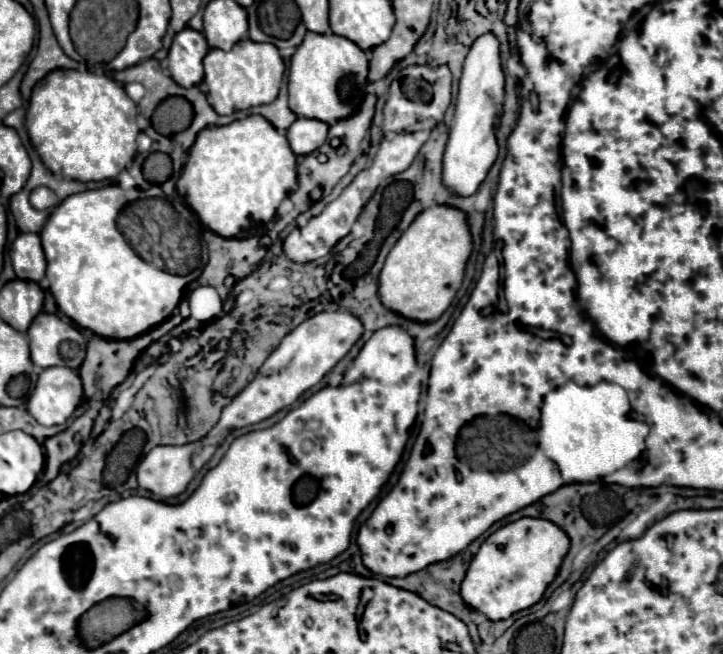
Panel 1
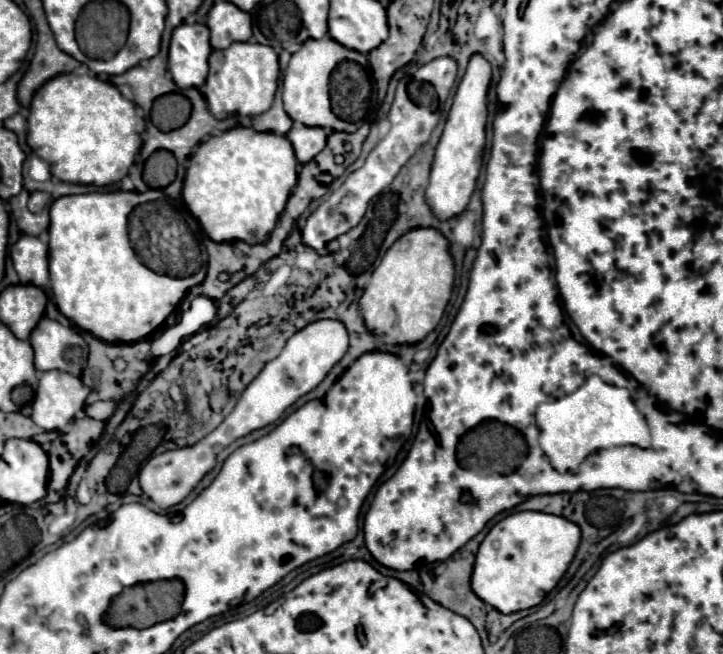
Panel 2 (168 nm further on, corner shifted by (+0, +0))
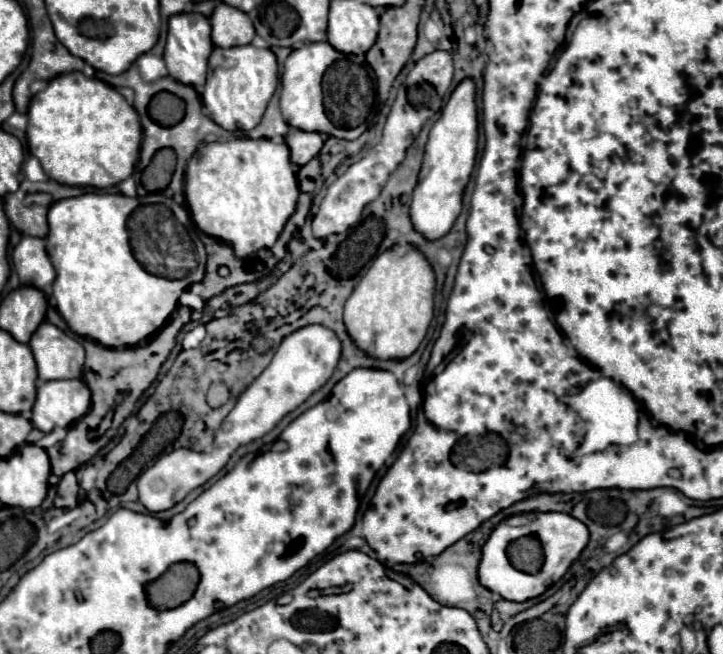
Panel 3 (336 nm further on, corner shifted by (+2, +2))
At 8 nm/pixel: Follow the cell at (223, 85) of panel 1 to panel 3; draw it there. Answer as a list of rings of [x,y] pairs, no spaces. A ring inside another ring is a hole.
[[[231,46],[231,48],[213,48],[209,58],[209,74],[203,92],[203,104],[211,120],[215,120],[225,130],[251,130],[259,124],[267,102],[271,100],[279,84],[277,60],[269,48]]]

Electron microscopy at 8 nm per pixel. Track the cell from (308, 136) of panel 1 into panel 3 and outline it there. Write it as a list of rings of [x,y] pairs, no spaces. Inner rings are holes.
[[[289,128],[285,142],[291,148],[293,164],[297,164],[297,166],[305,166],[323,148],[323,136],[321,134],[305,132],[305,130],[297,130],[297,128]]]

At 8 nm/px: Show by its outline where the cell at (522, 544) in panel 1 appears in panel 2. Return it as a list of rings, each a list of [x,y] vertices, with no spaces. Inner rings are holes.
[[[515,512],[497,522],[479,546],[471,586],[475,594],[503,614],[533,608],[557,586],[567,572],[581,532],[563,516],[545,512]]]

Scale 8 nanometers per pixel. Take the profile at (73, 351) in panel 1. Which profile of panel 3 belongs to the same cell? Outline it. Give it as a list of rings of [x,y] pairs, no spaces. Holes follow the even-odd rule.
[[[47,320],[41,322],[29,340],[29,346],[37,362],[39,380],[81,378],[85,350],[75,338],[59,330],[55,324]]]

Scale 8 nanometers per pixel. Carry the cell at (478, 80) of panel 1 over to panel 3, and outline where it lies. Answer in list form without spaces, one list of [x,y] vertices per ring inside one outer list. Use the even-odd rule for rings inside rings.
[[[465,78],[453,90],[449,102],[443,108],[441,118],[429,132],[425,146],[425,160],[419,172],[419,184],[413,192],[411,222],[417,232],[429,240],[445,236],[463,208],[463,192],[471,178],[477,158],[477,104],[475,104],[475,82]]]

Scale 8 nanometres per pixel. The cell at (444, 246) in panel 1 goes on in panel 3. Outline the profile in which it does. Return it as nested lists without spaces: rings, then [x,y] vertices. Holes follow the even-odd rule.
[[[395,244],[381,252],[345,304],[345,326],[357,348],[375,358],[407,358],[427,334],[433,318],[435,272],[413,244]]]

